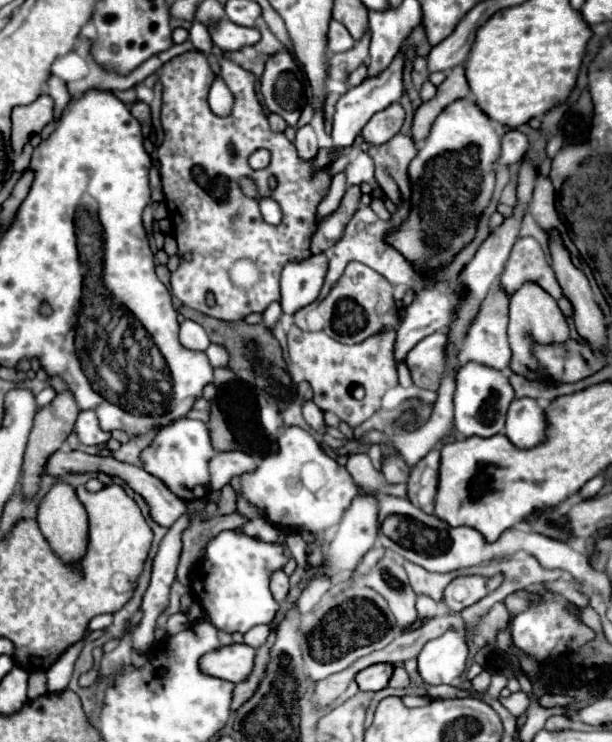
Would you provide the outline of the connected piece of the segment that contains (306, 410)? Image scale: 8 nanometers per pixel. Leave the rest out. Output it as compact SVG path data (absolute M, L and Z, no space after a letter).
M306 401L306 403L302 405L302 413L304 413L306 423L308 423L314 431L320 431L320 433L326 431L324 417L322 417L322 409L318 409L318 405L314 405L314 401Z

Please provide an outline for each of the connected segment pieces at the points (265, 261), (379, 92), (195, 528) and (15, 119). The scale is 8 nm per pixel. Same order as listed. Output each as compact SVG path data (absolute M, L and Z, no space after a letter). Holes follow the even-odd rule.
M186 51L162 65L160 79L164 93L160 119L164 127L164 141L158 147L156 157L160 161L164 201L170 211L180 255L180 265L170 277L172 295L178 297L186 307L196 309L208 317L240 321L248 313L262 313L272 301L280 301L280 273L286 263L312 257L310 237L318 227L316 207L328 195L332 175L330 165L316 169L314 159L300 159L294 143L284 133L274 133L270 129L268 117L264 115L264 109L256 97L256 77L252 77L250 71L226 57L220 57L220 75L234 95L234 109L228 117L210 115L208 91L214 81L214 71L206 53ZM258 149L268 149L272 159L266 169L254 171L248 165L248 157ZM196 167L204 167L212 179L204 171L196 175ZM216 175L224 175L228 183L216 179ZM244 177L256 183L260 199L272 197L280 205L284 215L280 225L268 225L262 219L260 201L242 193L240 179ZM270 177L276 177L276 189L270 189ZM222 199L226 201L218 203ZM184 253L192 253L192 261L184 261ZM242 257L258 261L260 281L252 289L234 287L228 277L234 261ZM208 291L214 299L210 305Z
M398 53L392 65L382 71L374 79L364 79L358 87L352 87L348 93L344 93L338 103L336 103L336 113L334 113L334 129L332 129L332 149L334 153L340 153L342 149L350 147L356 139L356 135L362 131L362 127L370 121L370 117L378 111L384 111L392 103L396 103L402 95L402 67L404 67L404 55Z
M204 501L188 503L188 515L190 515L190 525L182 533L182 553L180 553L180 563L176 571L176 579L182 585L190 585L192 567L204 557L206 545L220 531L240 529L248 521L238 511L232 515L214 515L212 519L208 519Z
M40 95L34 103L12 109L12 135L10 135L10 145L12 145L12 151L16 155L28 143L28 139L32 137L32 133L34 135L40 133L42 127L52 121L52 107L54 107L52 97Z

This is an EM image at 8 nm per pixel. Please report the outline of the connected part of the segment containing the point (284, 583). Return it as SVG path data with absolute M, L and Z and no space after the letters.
M274 571L270 575L270 591L278 603L282 603L286 599L288 587L290 587L290 583L288 583L288 575L284 571Z

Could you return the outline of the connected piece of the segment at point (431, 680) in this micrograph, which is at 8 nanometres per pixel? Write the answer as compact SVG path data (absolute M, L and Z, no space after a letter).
M446 631L442 637L424 645L418 655L418 673L428 685L452 683L466 669L466 641L458 631Z

